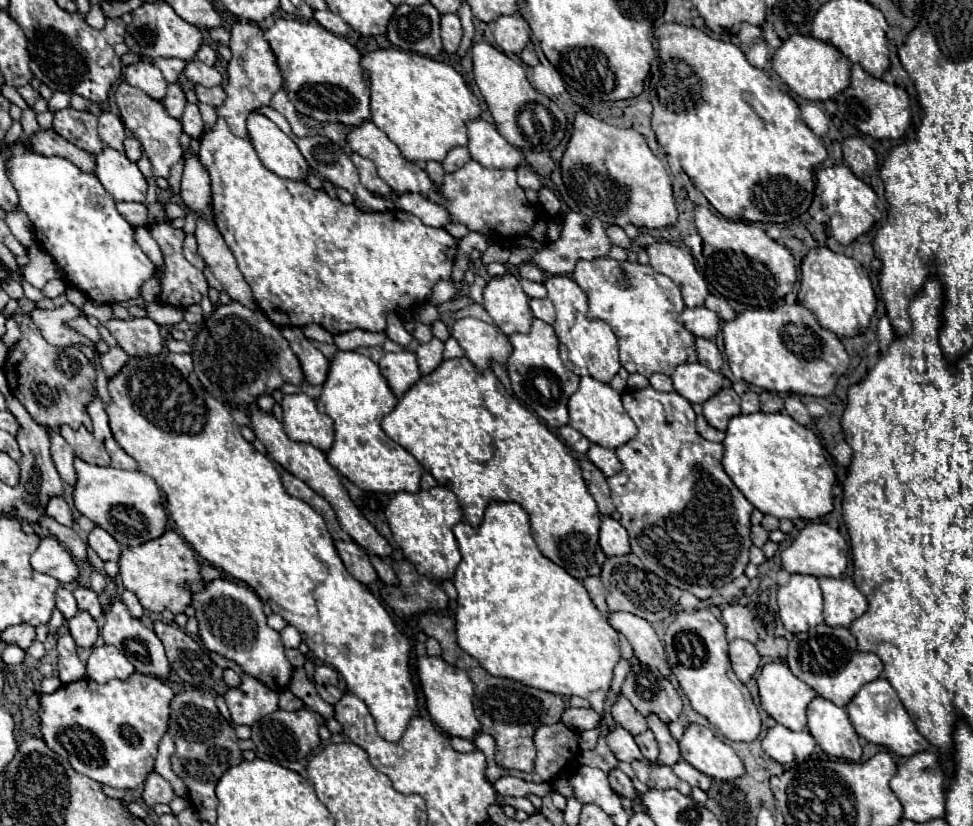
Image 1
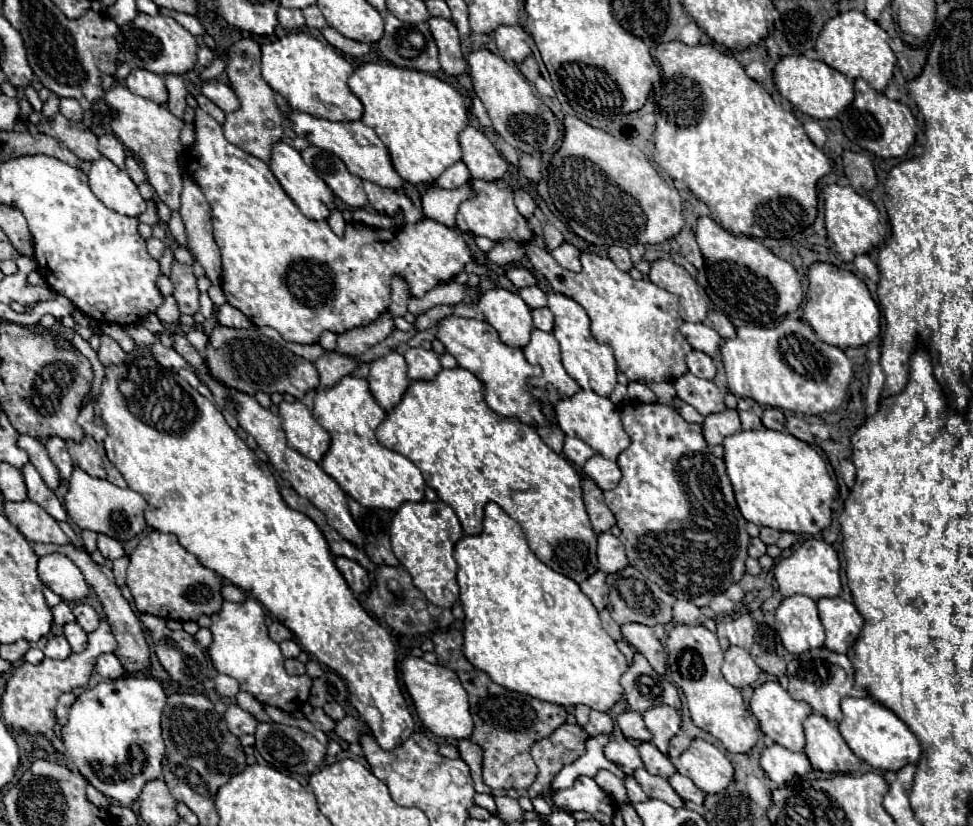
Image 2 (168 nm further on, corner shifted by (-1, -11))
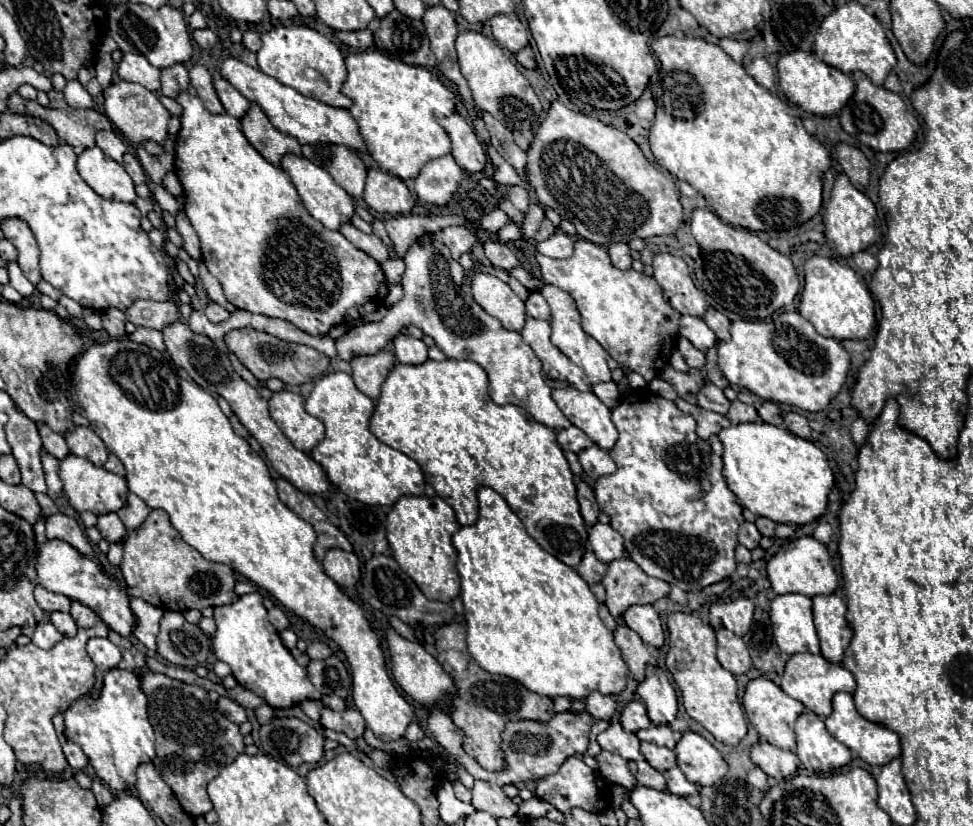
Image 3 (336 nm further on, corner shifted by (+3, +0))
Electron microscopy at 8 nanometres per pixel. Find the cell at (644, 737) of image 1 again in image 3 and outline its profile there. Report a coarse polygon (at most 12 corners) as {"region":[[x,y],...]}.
{"region":[[641,742],[645,760],[659,772],[675,766],[675,754]]}

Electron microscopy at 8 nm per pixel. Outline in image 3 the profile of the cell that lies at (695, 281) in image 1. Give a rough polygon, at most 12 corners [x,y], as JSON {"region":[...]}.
{"region":[[655,254],[653,278],[675,312],[697,318],[707,294],[695,288],[689,266]]}

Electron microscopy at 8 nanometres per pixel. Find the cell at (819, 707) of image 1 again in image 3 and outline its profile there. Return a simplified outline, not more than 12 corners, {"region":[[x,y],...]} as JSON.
{"region":[[823,720],[795,722],[797,756],[807,770],[829,774],[851,762]]}

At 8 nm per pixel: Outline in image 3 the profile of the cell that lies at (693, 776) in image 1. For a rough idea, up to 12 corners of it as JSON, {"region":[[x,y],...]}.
{"region":[[677,766],[665,772],[667,790],[677,796],[699,794]]}

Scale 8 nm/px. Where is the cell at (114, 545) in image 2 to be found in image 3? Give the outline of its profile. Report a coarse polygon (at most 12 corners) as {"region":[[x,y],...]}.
{"region":[[115,512],[99,516],[97,528],[107,542],[127,536]]}

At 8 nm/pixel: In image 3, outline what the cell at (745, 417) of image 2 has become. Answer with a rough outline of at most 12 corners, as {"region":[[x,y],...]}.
{"region":[[739,400],[731,402],[731,424],[759,422],[753,406]]}

